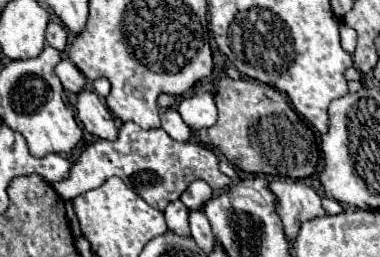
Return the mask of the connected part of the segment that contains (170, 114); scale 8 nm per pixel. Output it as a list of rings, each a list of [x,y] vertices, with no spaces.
[[[166,109],[164,113],[160,113],[160,121],[162,121],[162,129],[176,141],[188,141],[190,137],[190,127],[182,121],[180,113],[176,109]]]

